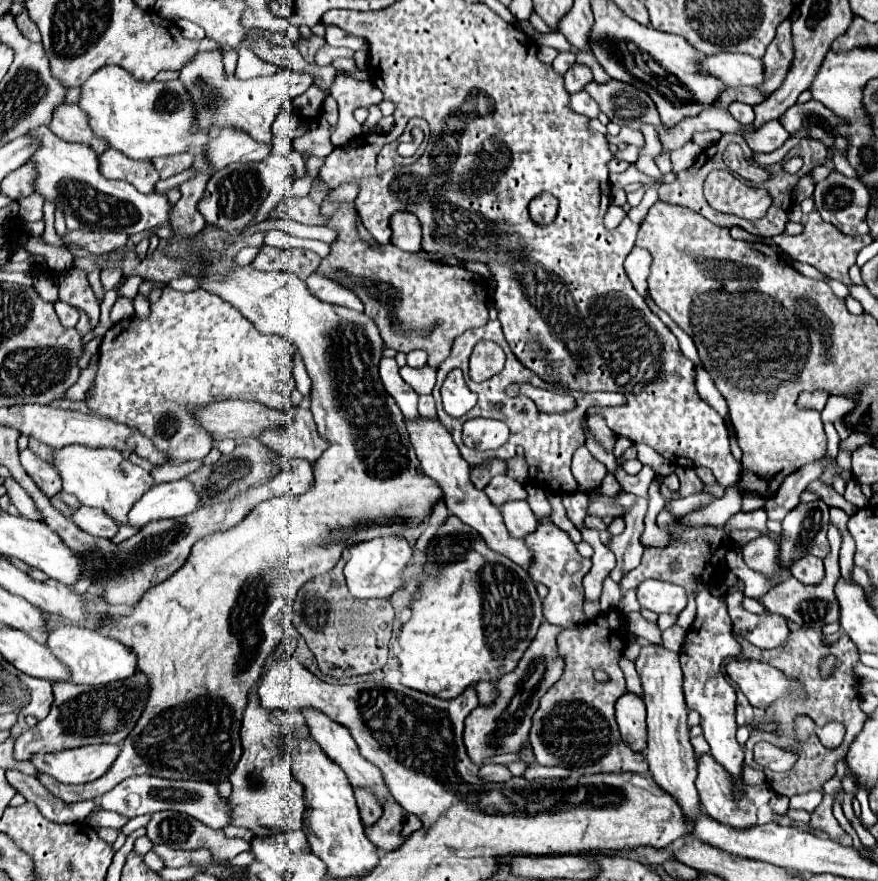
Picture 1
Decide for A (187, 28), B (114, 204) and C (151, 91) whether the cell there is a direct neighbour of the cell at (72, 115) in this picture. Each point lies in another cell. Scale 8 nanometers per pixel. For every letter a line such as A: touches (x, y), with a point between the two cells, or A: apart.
A: apart
B: touches (72, 142)
C: touches (92, 127)

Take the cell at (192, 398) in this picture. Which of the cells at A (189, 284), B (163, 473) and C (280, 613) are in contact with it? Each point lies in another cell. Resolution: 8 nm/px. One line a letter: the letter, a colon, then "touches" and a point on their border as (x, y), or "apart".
A: touches (181, 290)
B: touches (186, 460)
C: touches (245, 316)

